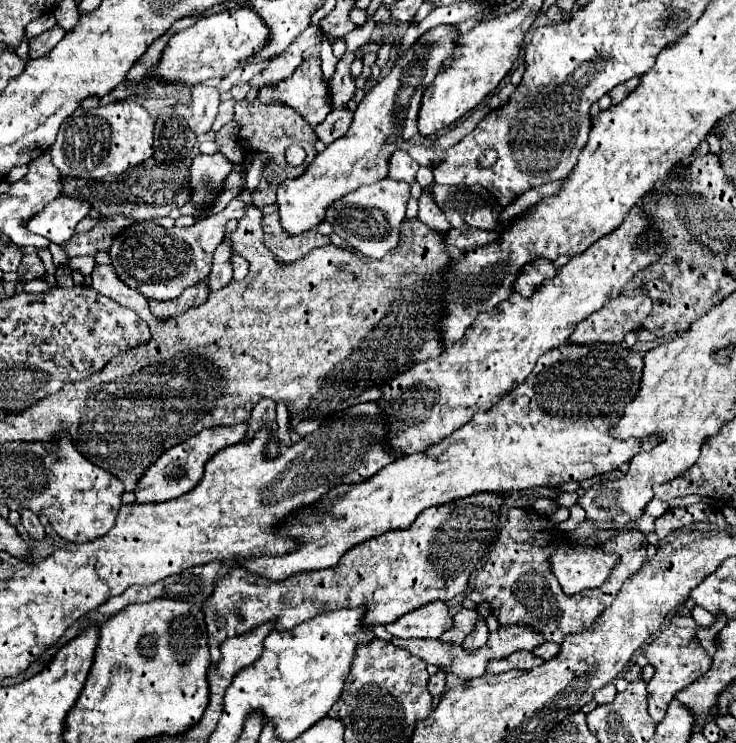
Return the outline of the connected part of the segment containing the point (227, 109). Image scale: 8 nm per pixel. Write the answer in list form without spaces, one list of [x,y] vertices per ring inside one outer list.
[[[222,103],[220,111],[218,111],[218,117],[216,117],[214,125],[212,125],[212,131],[218,131],[220,127],[224,127],[232,119],[234,119],[234,103]]]

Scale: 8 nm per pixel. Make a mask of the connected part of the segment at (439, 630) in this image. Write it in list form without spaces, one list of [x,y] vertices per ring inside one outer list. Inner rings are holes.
[[[444,601],[428,603],[408,615],[402,615],[394,623],[386,623],[384,629],[398,639],[438,639],[452,627],[452,617]]]

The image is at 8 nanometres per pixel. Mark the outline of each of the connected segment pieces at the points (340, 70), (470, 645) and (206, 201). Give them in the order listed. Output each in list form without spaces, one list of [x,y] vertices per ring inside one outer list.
[[[344,53],[344,57],[336,65],[336,73],[328,81],[328,91],[332,95],[332,111],[342,109],[346,101],[354,95],[354,79],[350,77],[350,63],[354,61],[354,53]]]
[[[480,617],[478,623],[476,623],[476,627],[474,627],[474,631],[464,639],[462,647],[464,647],[466,651],[476,651],[480,645],[486,643],[486,639],[488,639],[488,627],[486,627],[484,619]]]
[[[216,151],[214,155],[196,155],[192,159],[190,165],[190,201],[194,201],[196,211],[202,215],[206,207],[210,207],[210,203],[214,203],[214,199],[220,195],[220,191],[224,191],[224,181],[226,177],[232,173],[234,165],[220,153]]]

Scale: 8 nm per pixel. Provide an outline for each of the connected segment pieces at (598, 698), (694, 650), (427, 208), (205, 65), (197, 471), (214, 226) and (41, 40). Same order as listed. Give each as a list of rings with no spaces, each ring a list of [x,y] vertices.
[[[608,683],[608,685],[604,685],[600,691],[596,691],[594,701],[596,701],[598,705],[604,705],[604,703],[610,703],[614,697],[616,697],[616,687],[614,687],[614,683]]]
[[[674,615],[670,619],[670,625],[644,651],[648,663],[654,665],[654,669],[656,669],[654,677],[646,683],[646,687],[648,687],[648,713],[652,715],[654,721],[662,721],[666,707],[674,699],[674,695],[678,691],[682,691],[684,687],[688,687],[690,683],[694,683],[698,677],[702,677],[712,665],[712,657],[700,645],[692,643],[696,629],[698,627],[692,617]]]
[[[428,185],[422,189],[422,197],[420,197],[420,211],[418,211],[418,219],[422,223],[426,223],[428,227],[436,229],[436,231],[448,231],[450,223],[446,221],[444,213],[440,211],[440,207],[436,207],[436,201],[432,199],[432,187]]]
[[[248,7],[198,19],[196,25],[182,29],[170,37],[158,61],[158,67],[150,71],[150,75],[156,75],[168,83],[188,83],[188,85],[204,83],[208,79],[224,79],[248,57],[264,49],[264,43],[268,43],[268,33],[270,31],[264,25],[264,19],[260,19],[260,15],[256,15]]]
[[[246,423],[230,425],[230,427],[228,425],[220,425],[220,427],[212,427],[212,429],[202,429],[194,437],[178,443],[176,447],[170,447],[138,479],[136,489],[134,489],[136,503],[164,503],[164,501],[178,499],[178,497],[186,495],[188,491],[192,491],[200,483],[200,479],[204,475],[206,461],[212,455],[216,455],[220,449],[224,449],[228,445],[234,445],[234,443],[240,443],[246,437],[246,431],[248,431],[248,425]]]
[[[246,153],[246,157],[244,157],[246,189],[236,199],[232,199],[224,211],[220,211],[218,215],[200,219],[192,227],[164,229],[162,225],[156,225],[152,221],[134,223],[132,227],[128,227],[128,231],[124,231],[124,235],[118,235],[116,241],[112,241],[112,247],[108,249],[116,275],[130,289],[140,291],[146,299],[158,299],[158,301],[176,299],[186,287],[202,281],[212,267],[214,249],[224,239],[224,225],[230,219],[244,217],[246,209],[252,205],[252,193],[258,187],[260,179],[264,177],[268,163],[270,163],[270,159],[264,153]]]
[[[58,25],[44,31],[42,35],[38,37],[32,37],[28,43],[30,43],[30,57],[36,59],[36,57],[44,57],[46,53],[50,53],[50,49],[64,37],[64,29],[60,29]]]

